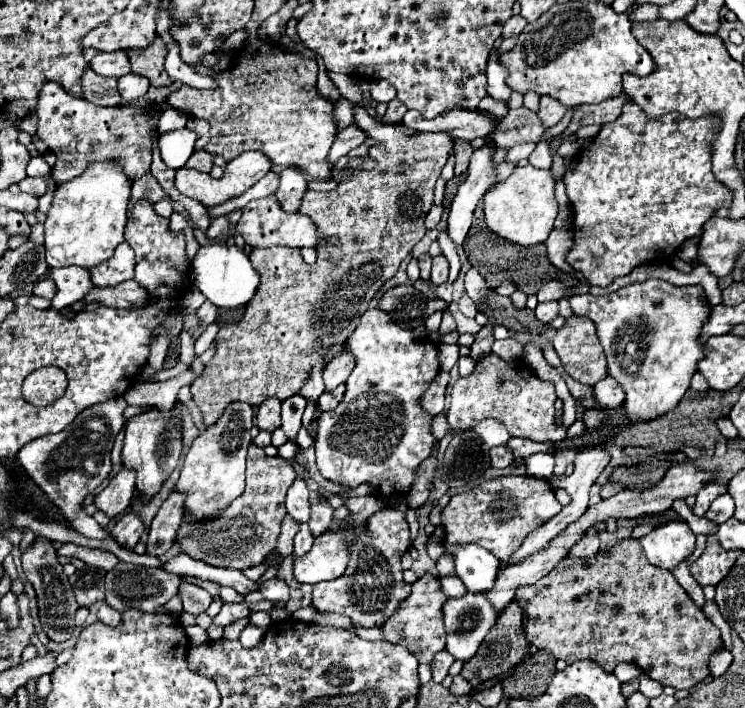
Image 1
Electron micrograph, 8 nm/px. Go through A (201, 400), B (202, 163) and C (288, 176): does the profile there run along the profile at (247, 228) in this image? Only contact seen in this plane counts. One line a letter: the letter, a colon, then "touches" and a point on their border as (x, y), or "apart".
A: touches (316, 227)
B: apart
C: touches (281, 207)

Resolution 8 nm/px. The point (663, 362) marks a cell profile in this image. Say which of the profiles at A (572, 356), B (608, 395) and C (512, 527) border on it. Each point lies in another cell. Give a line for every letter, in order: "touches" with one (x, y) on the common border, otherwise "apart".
A: touches (598, 337)
B: touches (620, 387)
C: apart

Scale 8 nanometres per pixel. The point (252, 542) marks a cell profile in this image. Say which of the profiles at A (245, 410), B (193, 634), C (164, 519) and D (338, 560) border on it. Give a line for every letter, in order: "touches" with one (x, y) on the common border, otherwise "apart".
A: touches (234, 498)
B: apart
C: touches (178, 526)
D: apart

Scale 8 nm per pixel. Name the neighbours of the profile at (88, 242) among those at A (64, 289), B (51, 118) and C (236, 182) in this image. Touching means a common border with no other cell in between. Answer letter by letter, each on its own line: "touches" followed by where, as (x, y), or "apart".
A: touches (69, 265)
B: touches (101, 160)
C: apart

